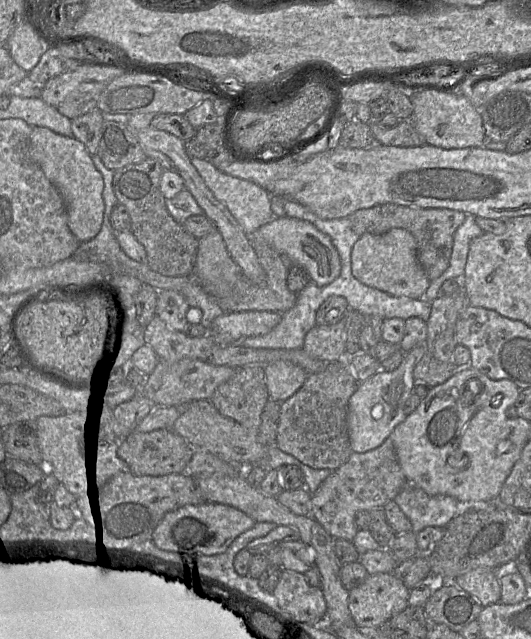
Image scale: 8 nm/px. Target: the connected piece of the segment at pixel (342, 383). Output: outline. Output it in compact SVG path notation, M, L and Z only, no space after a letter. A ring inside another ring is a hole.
M346 358L330 362L322 372L309 374L301 388L281 403L275 446L314 469L336 470L341 467L353 453L348 433L348 403L360 383Z

